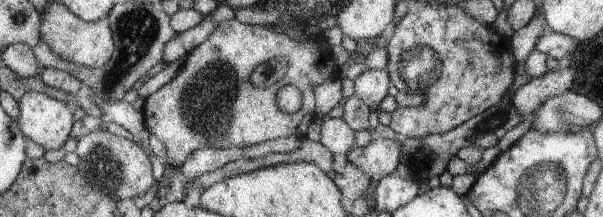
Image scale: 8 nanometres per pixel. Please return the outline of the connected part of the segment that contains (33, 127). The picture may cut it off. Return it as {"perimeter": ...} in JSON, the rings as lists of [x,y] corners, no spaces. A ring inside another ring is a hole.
{"perimeter":[[[30,91],[18,101],[18,106],[20,116],[17,123],[25,138],[45,148],[45,151],[58,150],[65,144],[65,140],[69,138],[71,126],[73,126],[73,114],[65,102],[60,102],[59,99],[53,99],[37,91]]]}

